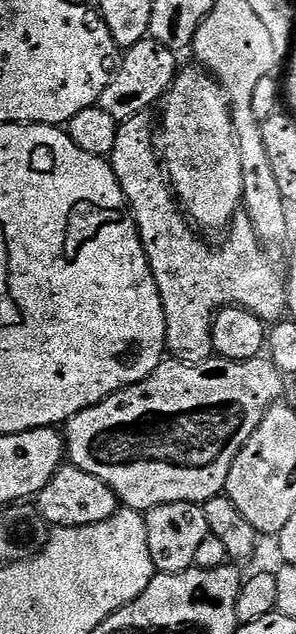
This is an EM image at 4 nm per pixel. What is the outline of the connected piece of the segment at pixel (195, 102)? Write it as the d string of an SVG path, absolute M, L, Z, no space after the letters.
M191 64L188 70L186 67L176 74L174 84L163 95L161 109L163 109L163 119L157 122L157 150L161 155L161 162L175 197L179 199L188 219L200 231L226 231L243 200L241 156L233 132L231 109L227 103L226 94L206 70Z

